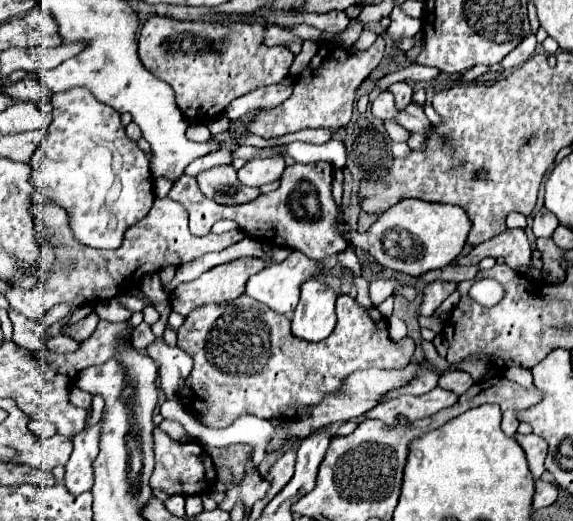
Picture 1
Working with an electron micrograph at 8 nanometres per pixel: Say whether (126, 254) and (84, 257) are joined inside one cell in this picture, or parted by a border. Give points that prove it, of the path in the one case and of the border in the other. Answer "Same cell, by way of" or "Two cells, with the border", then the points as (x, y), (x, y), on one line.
Same cell, by way of (126, 262)

